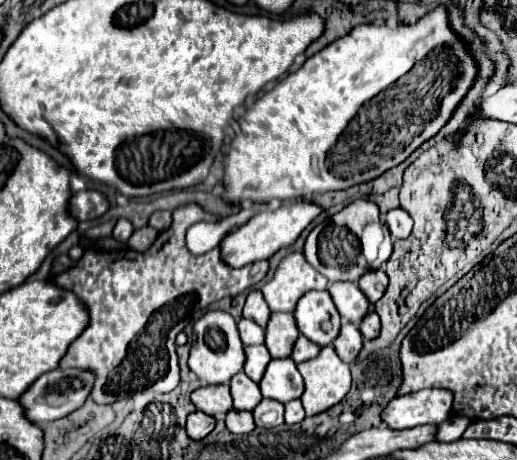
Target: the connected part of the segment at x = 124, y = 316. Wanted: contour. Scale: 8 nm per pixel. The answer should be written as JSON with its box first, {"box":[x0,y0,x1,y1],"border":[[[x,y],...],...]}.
{"box":[52,204,268,404],"border":[[[184,204],[178,206],[172,212],[172,224],[168,230],[158,234],[154,244],[144,252],[134,252],[130,248],[114,250],[114,252],[86,252],[78,262],[74,262],[70,256],[60,256],[54,260],[52,266],[52,280],[58,286],[64,286],[72,290],[74,294],[80,294],[82,302],[88,302],[88,308],[92,312],[92,324],[76,342],[72,342],[72,348],[68,348],[68,354],[64,360],[60,360],[60,368],[90,368],[96,372],[98,380],[90,394],[100,404],[114,404],[120,398],[138,392],[138,390],[158,390],[158,392],[170,392],[180,382],[180,368],[178,368],[178,356],[174,348],[174,340],[178,332],[182,332],[196,314],[202,314],[208,304],[222,300],[224,296],[236,296],[244,292],[246,288],[252,288],[268,274],[268,262],[258,262],[260,272],[252,272],[252,264],[244,268],[232,268],[222,260],[220,246],[214,250],[194,256],[188,254],[184,236],[186,230],[196,222],[220,222],[222,216],[206,212],[200,204]]]}

